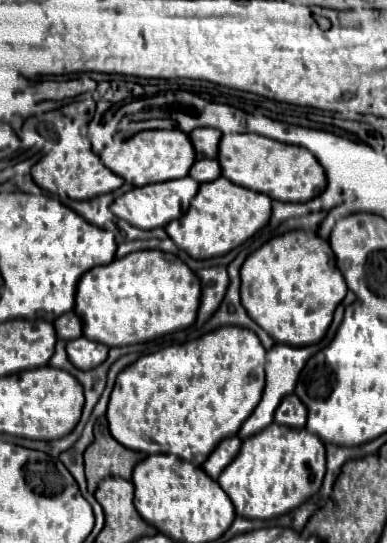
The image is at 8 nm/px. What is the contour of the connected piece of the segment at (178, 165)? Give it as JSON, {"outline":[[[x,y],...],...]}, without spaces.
{"outline":[[[179,129],[141,131],[141,133],[133,135],[131,139],[105,147],[101,151],[101,161],[113,173],[123,177],[127,183],[141,187],[141,185],[171,181],[171,179],[189,175],[189,169],[195,163],[195,149],[193,149],[191,137]]]}

